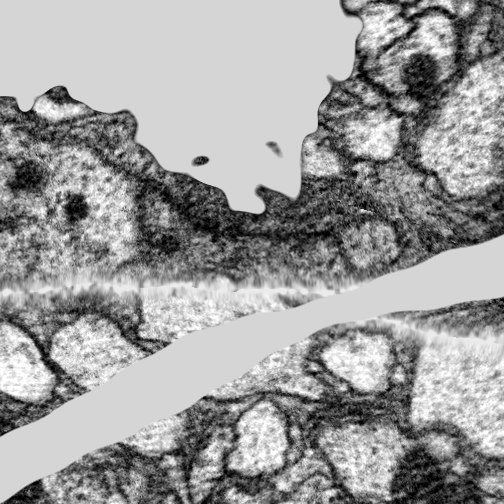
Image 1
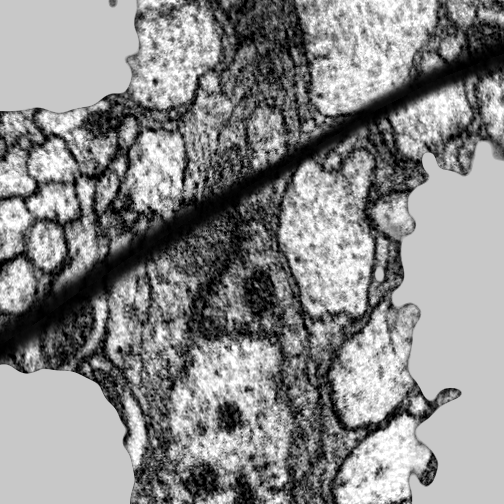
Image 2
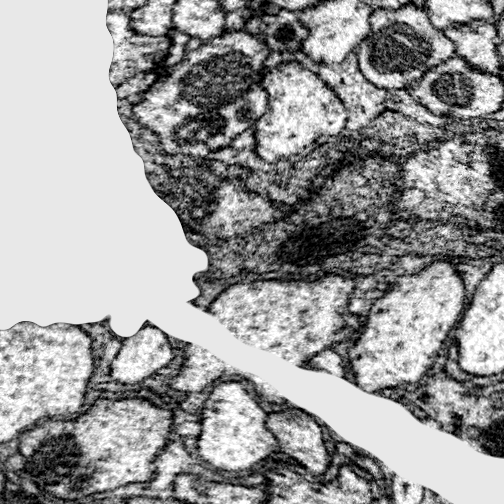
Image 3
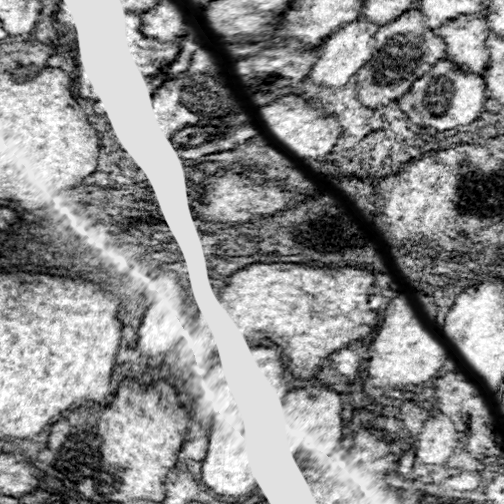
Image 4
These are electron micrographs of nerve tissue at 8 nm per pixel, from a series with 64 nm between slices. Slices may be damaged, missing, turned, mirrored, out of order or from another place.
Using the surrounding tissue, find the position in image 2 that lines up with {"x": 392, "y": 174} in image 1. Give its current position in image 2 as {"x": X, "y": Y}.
{"x": 197, "y": 133}

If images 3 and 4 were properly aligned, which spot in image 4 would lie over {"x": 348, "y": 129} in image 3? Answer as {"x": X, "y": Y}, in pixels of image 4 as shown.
{"x": 333, "y": 153}

